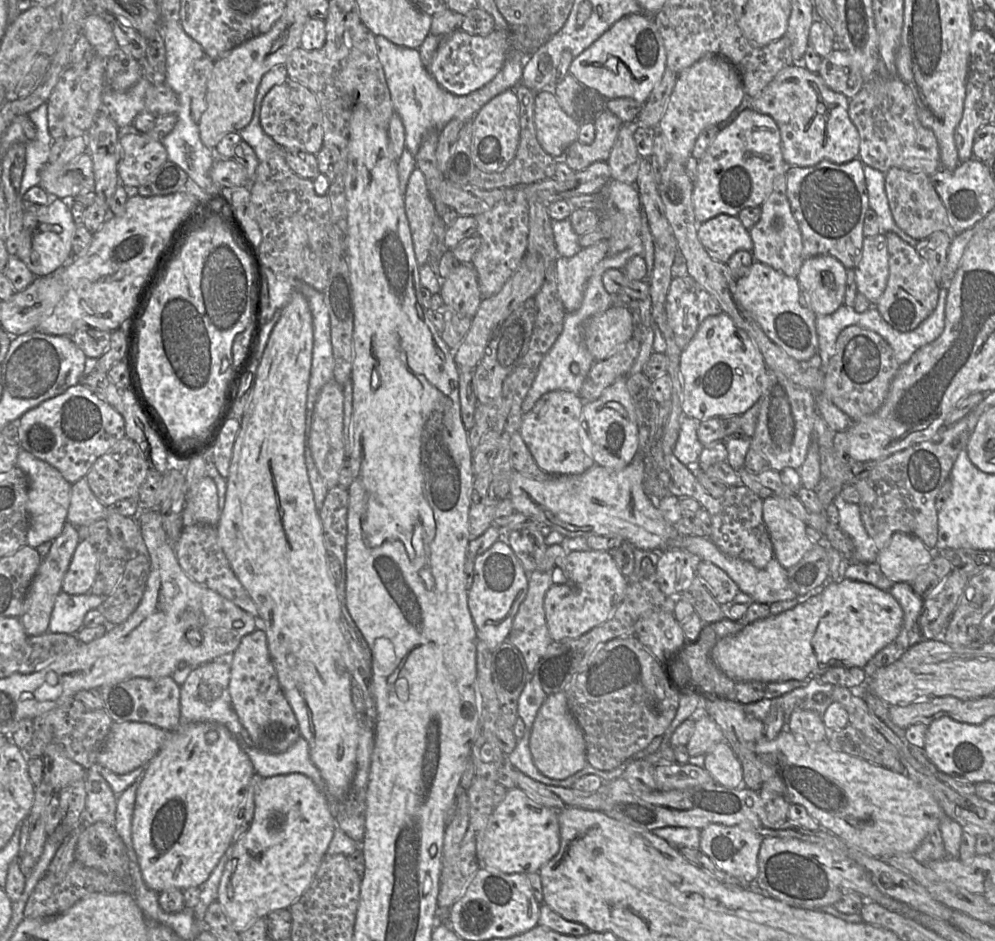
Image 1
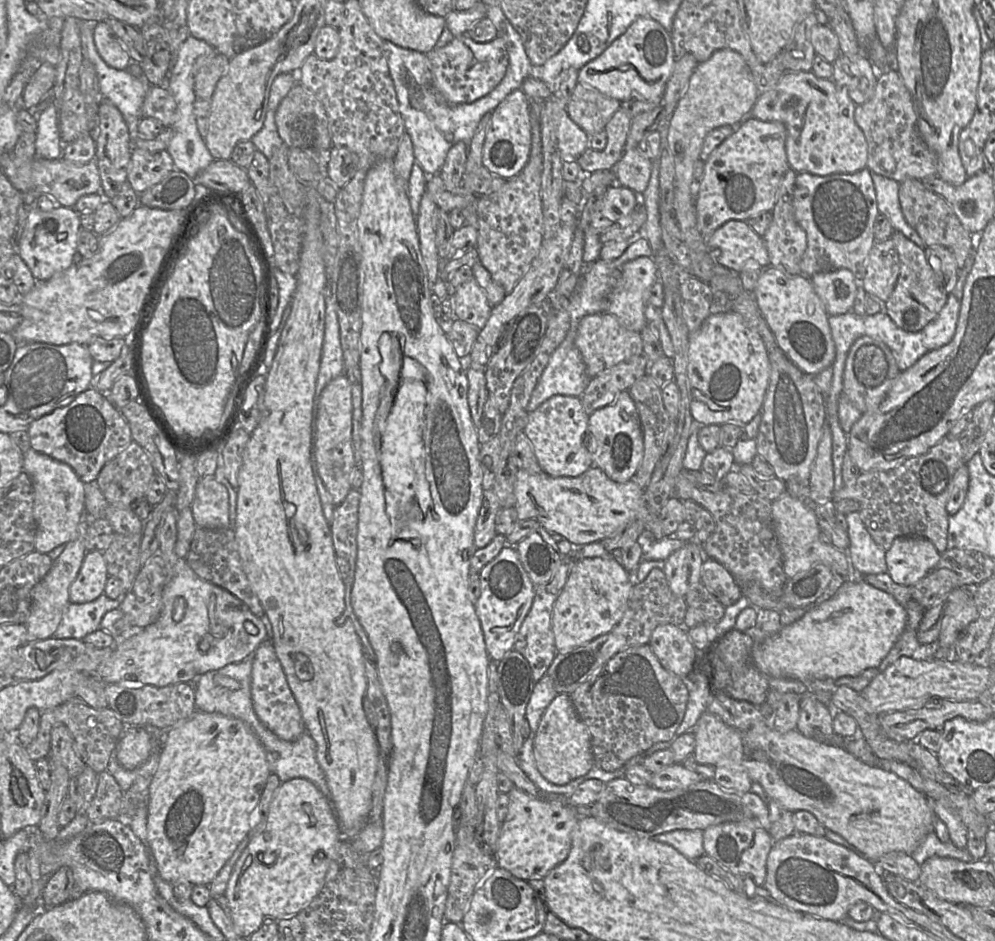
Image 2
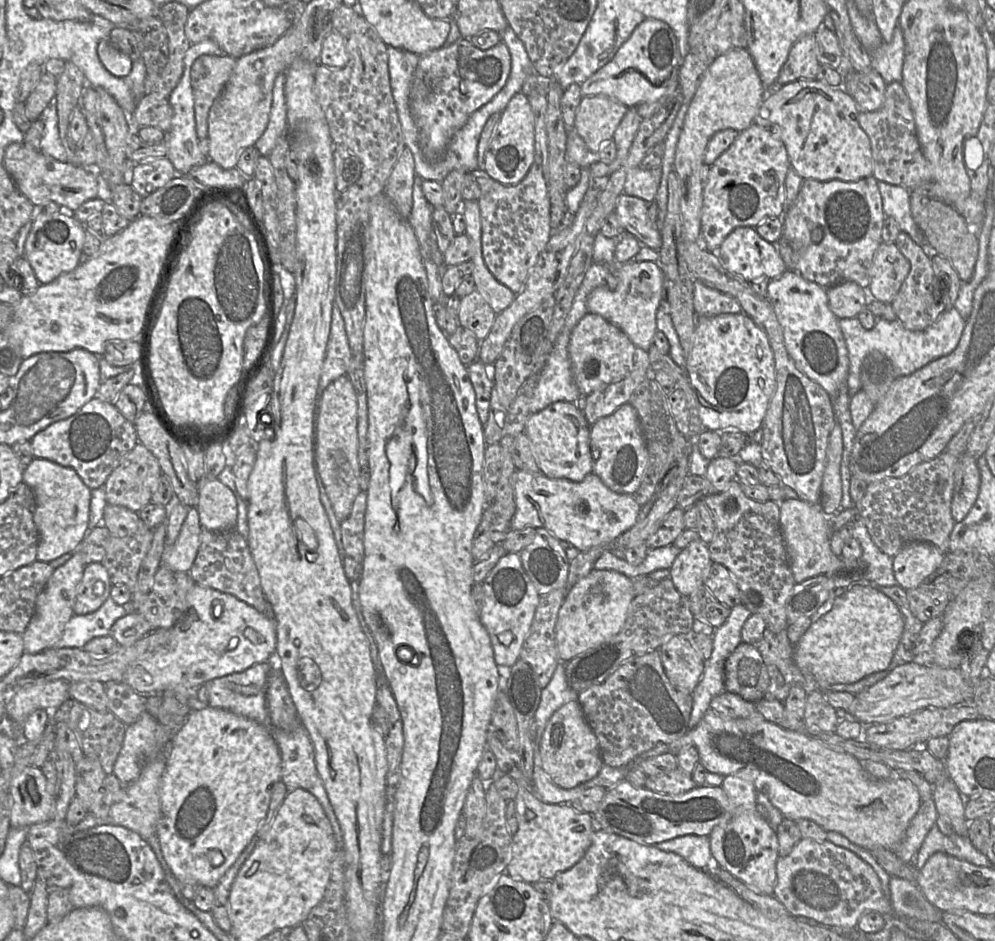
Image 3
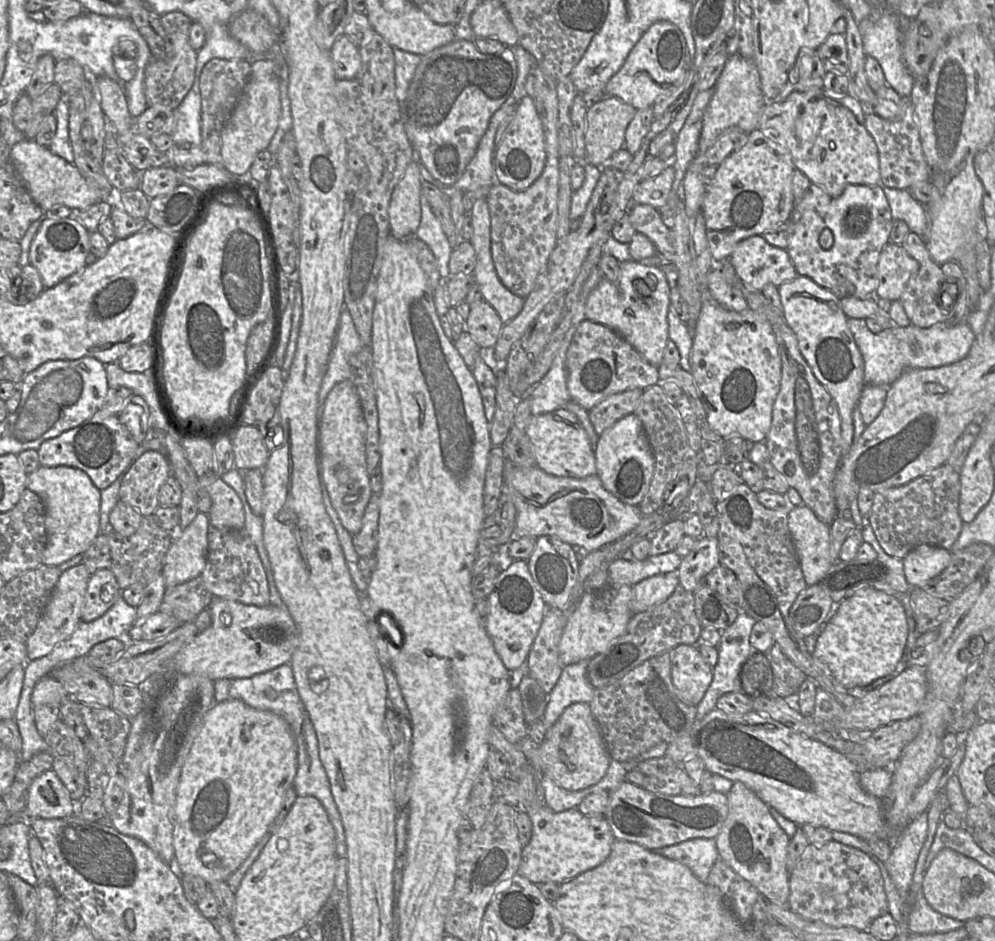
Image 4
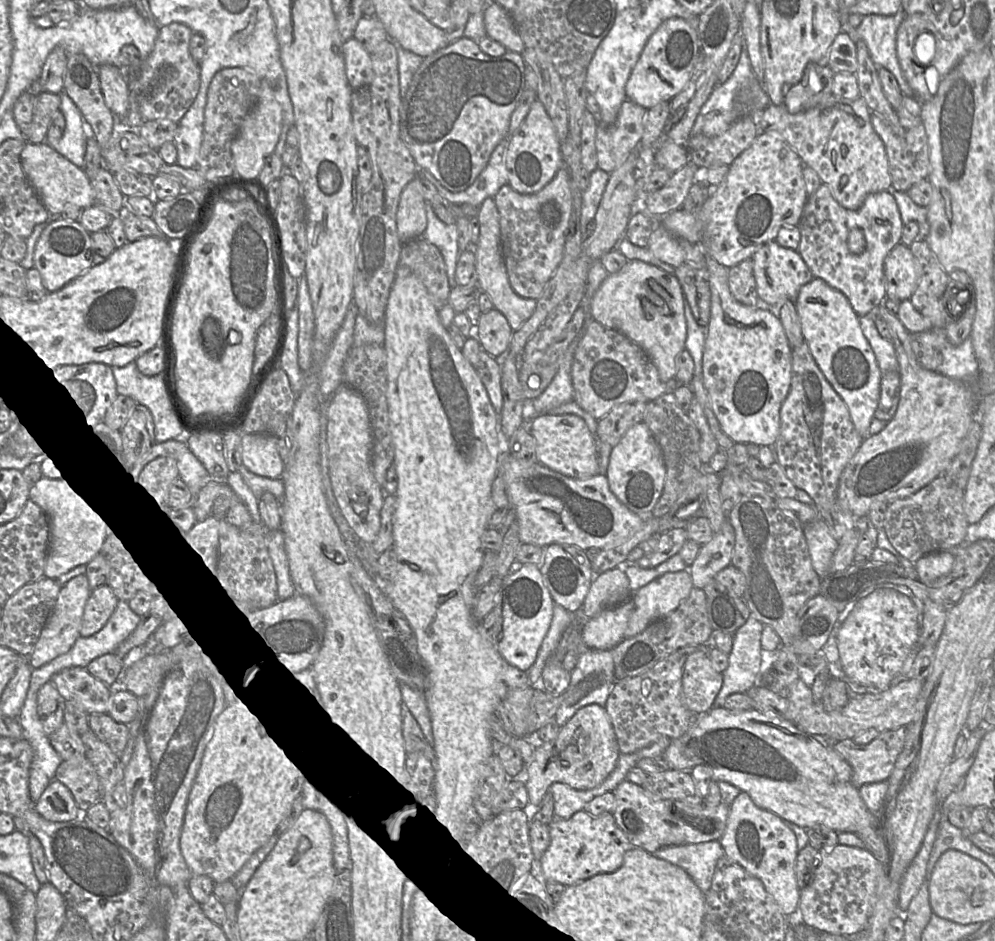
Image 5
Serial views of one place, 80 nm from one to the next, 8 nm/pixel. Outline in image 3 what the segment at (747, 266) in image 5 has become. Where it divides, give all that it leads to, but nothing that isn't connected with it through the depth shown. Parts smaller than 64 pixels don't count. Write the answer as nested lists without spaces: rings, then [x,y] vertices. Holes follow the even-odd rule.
[[[700,281],[694,282],[693,304],[697,318],[742,312],[735,298]]]

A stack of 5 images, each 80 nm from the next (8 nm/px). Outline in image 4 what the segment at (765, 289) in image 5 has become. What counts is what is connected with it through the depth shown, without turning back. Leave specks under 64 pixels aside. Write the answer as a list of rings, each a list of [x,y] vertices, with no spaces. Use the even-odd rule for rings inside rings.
[[[759,235],[737,243],[727,261],[742,282],[758,291],[769,283],[779,287],[798,276],[786,249],[770,245]]]

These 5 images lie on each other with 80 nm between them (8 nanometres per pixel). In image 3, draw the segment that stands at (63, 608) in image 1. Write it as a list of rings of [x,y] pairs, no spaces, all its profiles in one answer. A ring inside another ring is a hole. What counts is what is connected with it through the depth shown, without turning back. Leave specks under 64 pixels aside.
[[[111,598],[95,612],[86,615],[74,614],[65,625],[63,634],[54,645],[56,648],[80,648],[93,638],[110,636],[113,624],[131,610]]]

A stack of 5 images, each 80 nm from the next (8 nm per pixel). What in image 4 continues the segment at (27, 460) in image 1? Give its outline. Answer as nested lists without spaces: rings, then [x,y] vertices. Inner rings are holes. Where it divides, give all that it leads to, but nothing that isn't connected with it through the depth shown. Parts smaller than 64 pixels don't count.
[[[40,465],[27,475],[26,488],[41,499],[45,508],[47,543],[42,557],[43,564],[59,566],[78,554],[84,554],[95,538],[102,533],[101,491],[82,470],[68,466]]]

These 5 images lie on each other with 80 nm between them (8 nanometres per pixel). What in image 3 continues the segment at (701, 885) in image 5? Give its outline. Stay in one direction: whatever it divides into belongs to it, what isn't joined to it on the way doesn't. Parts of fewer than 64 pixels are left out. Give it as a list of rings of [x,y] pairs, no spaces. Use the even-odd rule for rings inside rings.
[[[685,835],[655,845],[665,852],[680,855],[697,869],[709,870],[713,861],[708,836]]]

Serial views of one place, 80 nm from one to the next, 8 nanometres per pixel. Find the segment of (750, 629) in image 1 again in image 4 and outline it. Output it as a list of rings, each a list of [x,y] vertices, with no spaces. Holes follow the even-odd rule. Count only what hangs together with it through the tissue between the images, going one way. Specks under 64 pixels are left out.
[[[861,588],[838,604],[835,614],[817,634],[812,654],[828,667],[839,684],[845,687],[868,685],[896,669],[903,657],[907,636],[907,617],[900,601],[881,590]]]

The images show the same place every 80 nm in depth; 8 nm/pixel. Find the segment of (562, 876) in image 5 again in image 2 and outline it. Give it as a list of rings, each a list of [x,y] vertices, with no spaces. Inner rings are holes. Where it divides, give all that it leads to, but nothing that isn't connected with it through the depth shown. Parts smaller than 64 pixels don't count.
[[[517,787],[507,795],[508,811],[502,821],[496,848],[498,868],[525,881],[544,879],[568,857],[573,831],[580,816],[568,804],[535,797]]]

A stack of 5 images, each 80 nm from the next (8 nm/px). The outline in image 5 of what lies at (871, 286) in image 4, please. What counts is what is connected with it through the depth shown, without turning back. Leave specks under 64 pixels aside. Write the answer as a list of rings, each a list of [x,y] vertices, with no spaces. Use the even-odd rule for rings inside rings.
[[[821,184],[808,196],[797,228],[800,232],[798,254],[811,271],[814,278],[825,281],[831,287],[841,291],[849,300],[852,308],[859,316],[866,316],[874,307],[882,304],[886,298],[886,284],[883,273],[884,260],[889,252],[901,243],[904,223],[893,197],[893,191],[882,191],[869,194],[857,210],[848,210],[837,203],[829,188]],[[853,229],[862,231],[866,240],[866,249],[862,254],[855,255],[849,251],[848,235]]]

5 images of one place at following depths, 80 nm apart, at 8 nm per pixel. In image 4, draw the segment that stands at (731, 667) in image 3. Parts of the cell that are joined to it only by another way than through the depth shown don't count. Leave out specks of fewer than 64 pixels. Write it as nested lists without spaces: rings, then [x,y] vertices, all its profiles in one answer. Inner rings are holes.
[[[753,651],[740,673],[742,692],[749,697],[770,693],[773,685],[771,666],[762,652]]]

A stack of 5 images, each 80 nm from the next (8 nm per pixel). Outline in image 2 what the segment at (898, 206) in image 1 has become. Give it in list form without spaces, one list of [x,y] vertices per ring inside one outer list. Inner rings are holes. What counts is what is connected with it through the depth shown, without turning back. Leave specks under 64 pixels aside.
[[[906,179],[899,184],[899,202],[907,223],[919,234],[926,247],[942,246],[949,249],[956,259],[958,270],[963,268],[966,261],[971,259],[977,235],[968,232],[962,226],[950,204],[938,194],[927,189],[921,180]]]

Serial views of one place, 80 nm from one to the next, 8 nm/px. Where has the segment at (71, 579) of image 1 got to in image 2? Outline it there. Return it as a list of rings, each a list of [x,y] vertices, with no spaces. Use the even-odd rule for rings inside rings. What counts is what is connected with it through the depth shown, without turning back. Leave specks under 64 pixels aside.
[[[86,552],[79,573],[70,586],[71,603],[84,604],[104,594],[108,574],[103,556],[98,552]]]

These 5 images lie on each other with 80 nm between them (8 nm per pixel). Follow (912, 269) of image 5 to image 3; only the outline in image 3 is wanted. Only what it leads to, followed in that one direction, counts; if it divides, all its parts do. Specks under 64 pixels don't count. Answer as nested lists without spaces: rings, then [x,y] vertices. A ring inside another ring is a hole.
[[[882,242],[874,253],[870,268],[870,292],[879,301],[891,303],[910,268],[910,262],[895,243]]]

